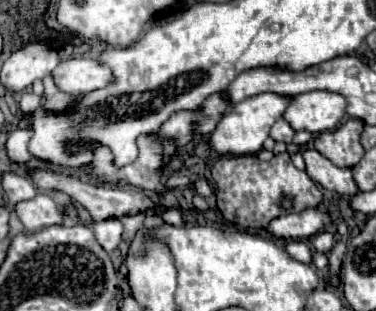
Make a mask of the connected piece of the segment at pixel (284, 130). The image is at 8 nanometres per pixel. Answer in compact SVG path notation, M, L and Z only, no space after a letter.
M278 120L278 122L272 126L272 130L270 130L270 136L272 136L274 140L282 140L282 142L286 142L286 144L292 142L294 134L296 134L296 130L294 130L286 120Z

